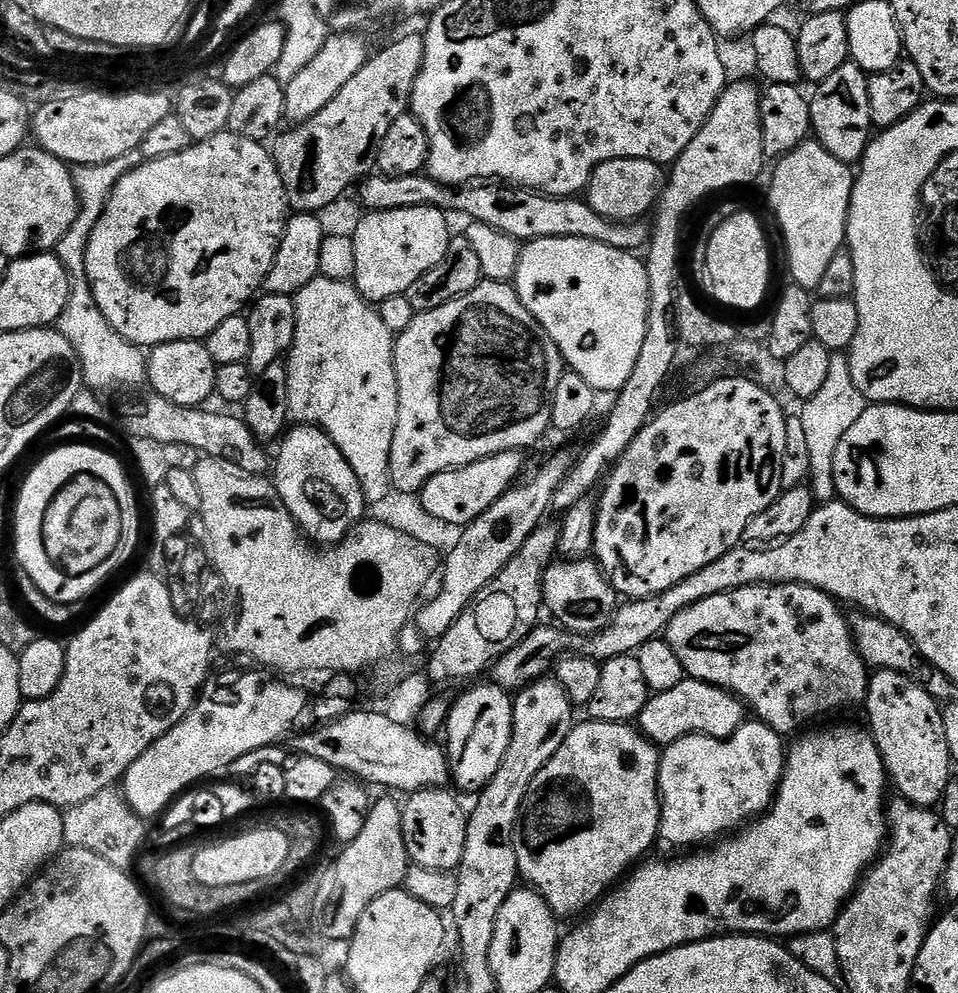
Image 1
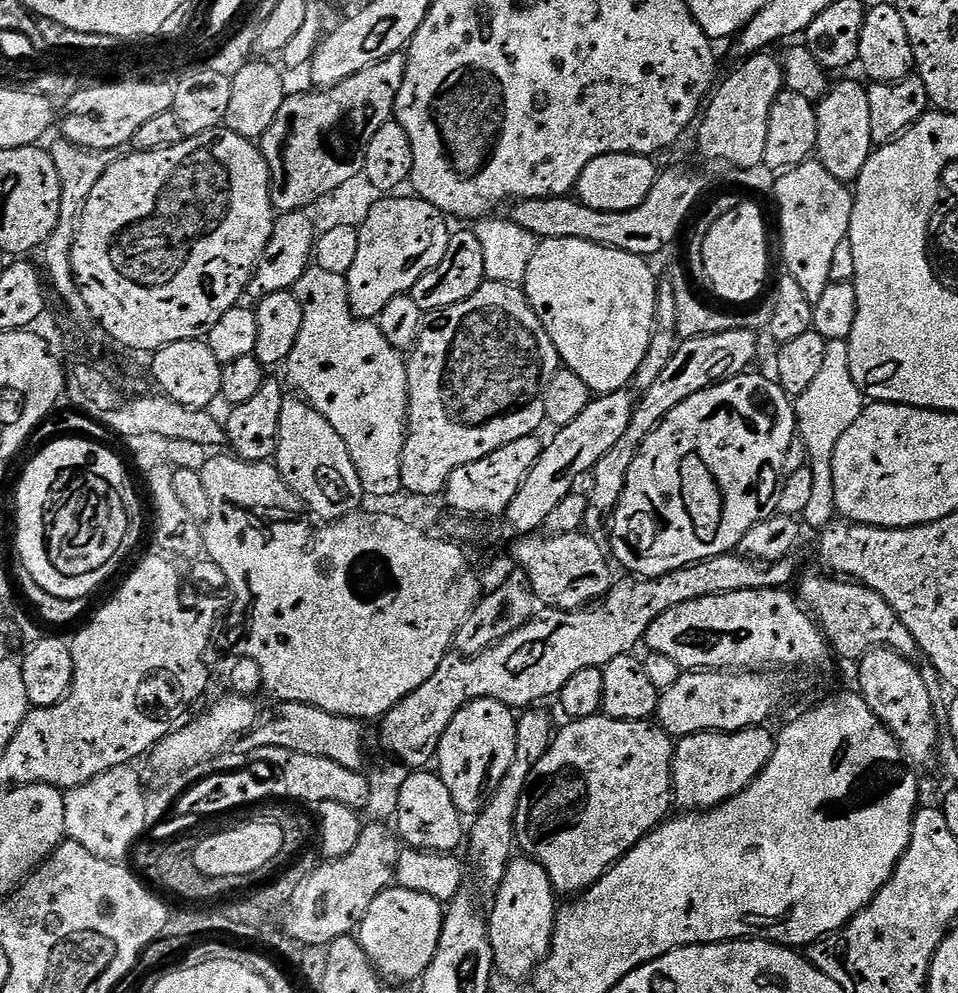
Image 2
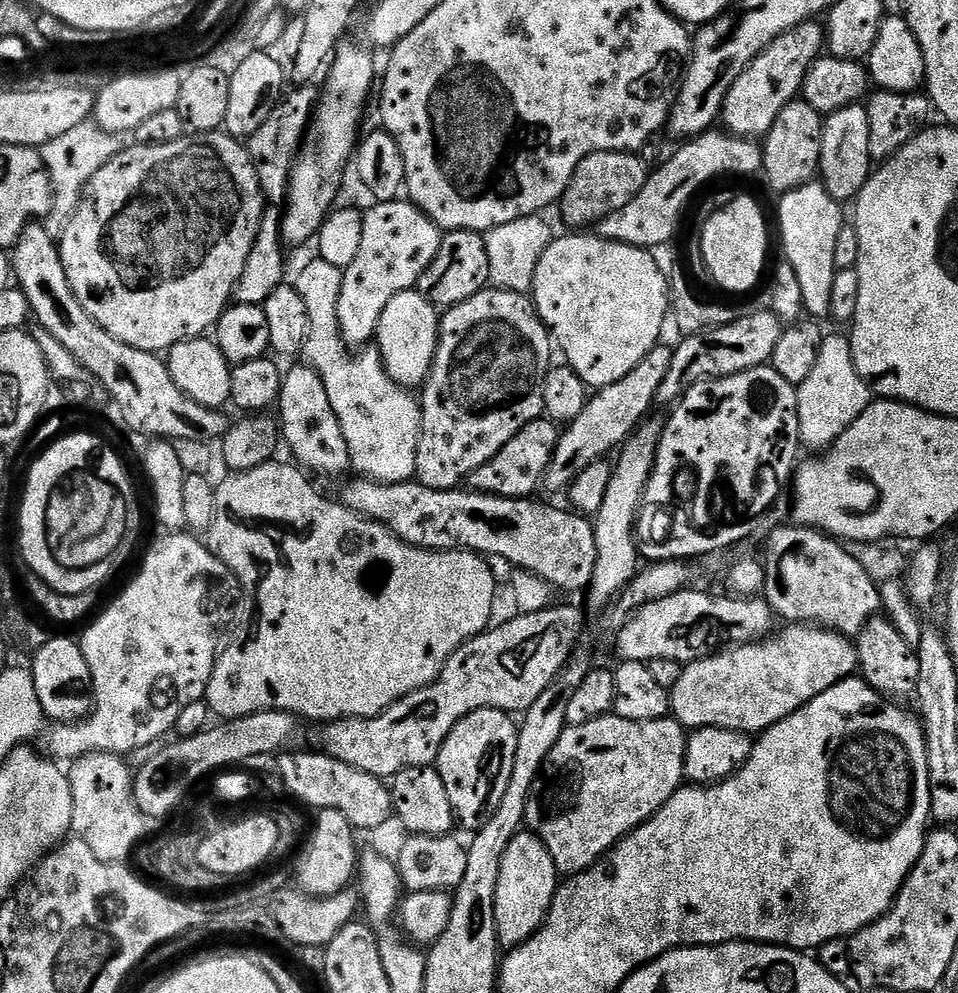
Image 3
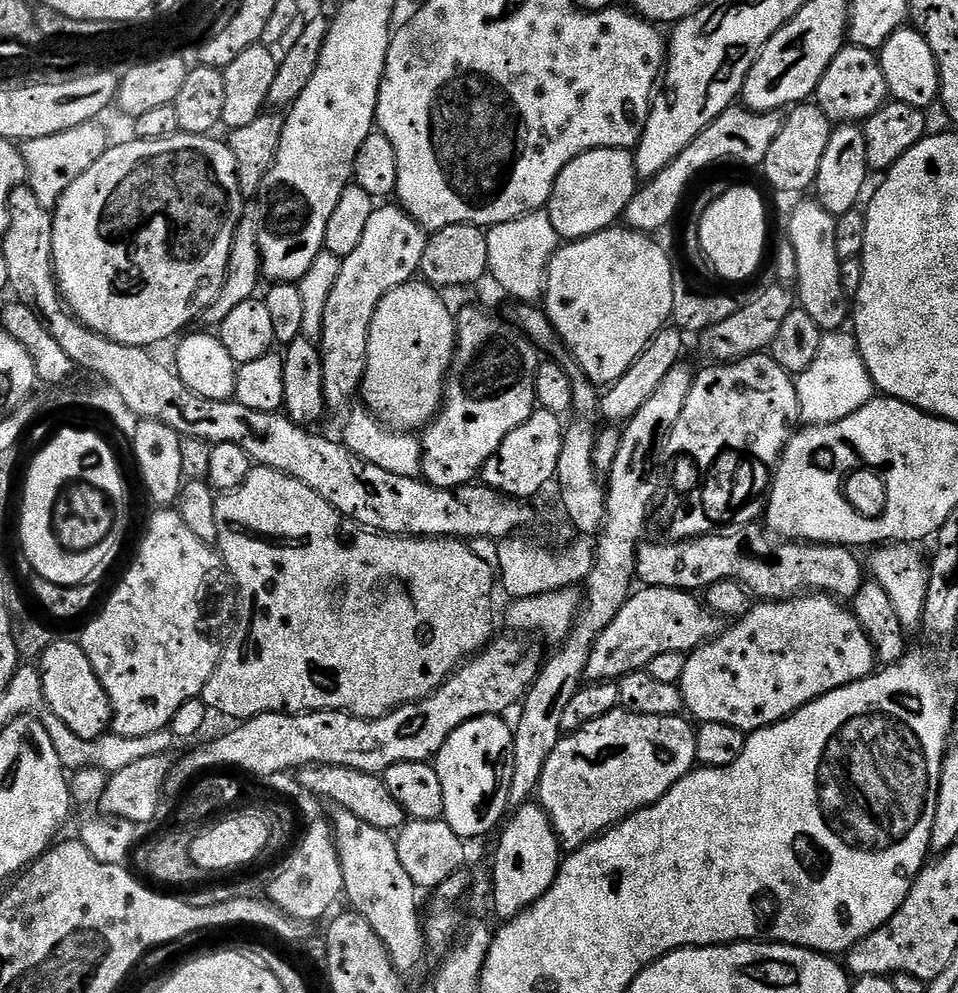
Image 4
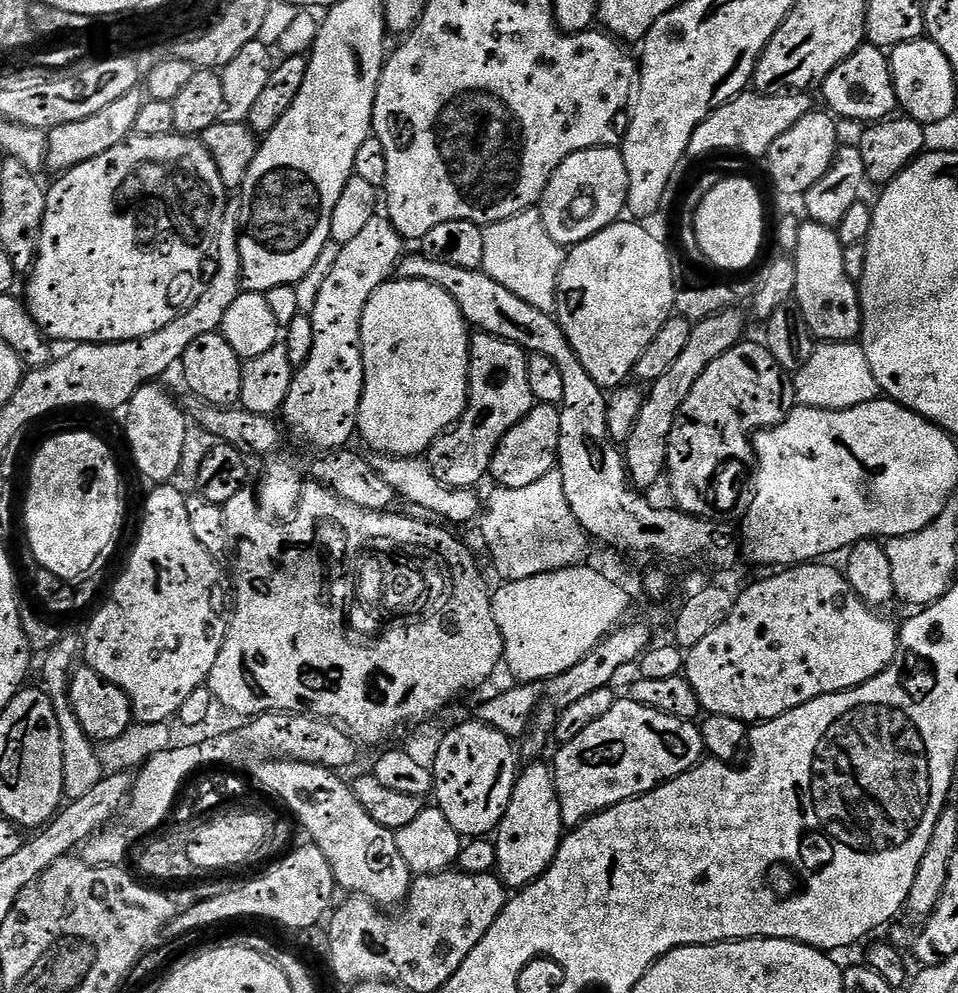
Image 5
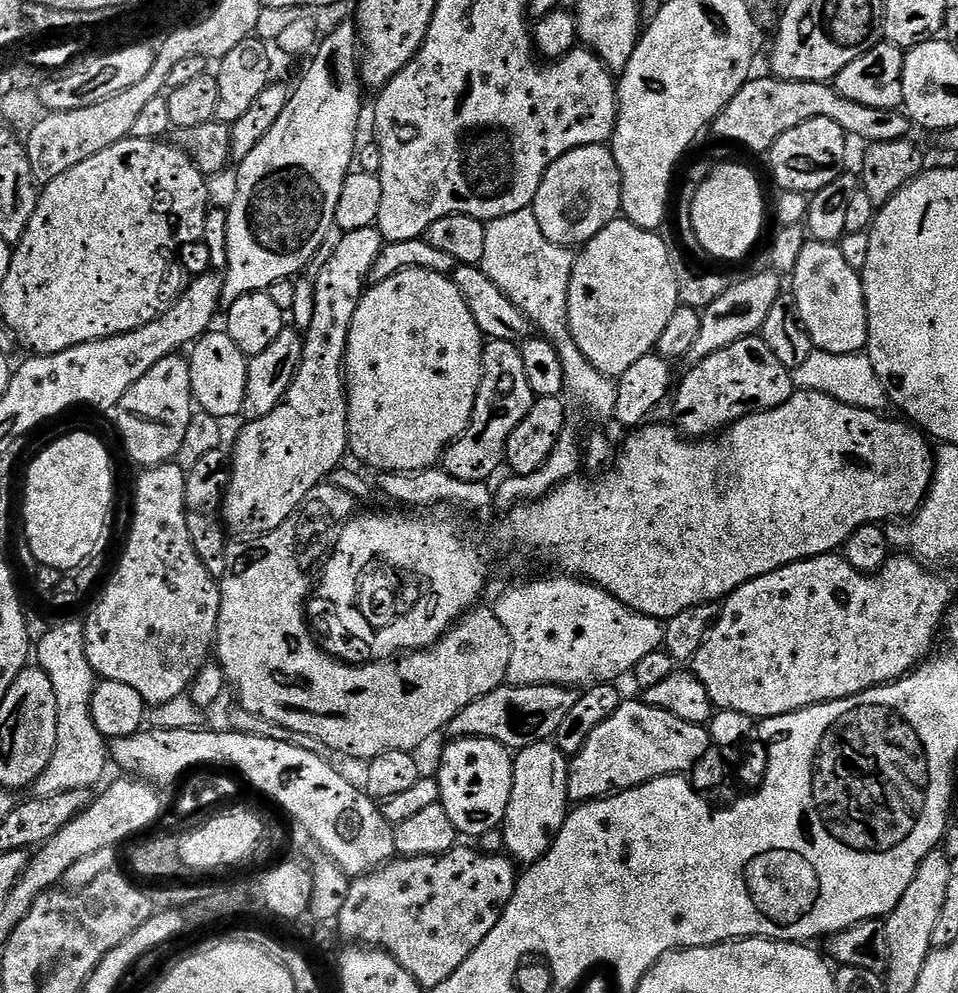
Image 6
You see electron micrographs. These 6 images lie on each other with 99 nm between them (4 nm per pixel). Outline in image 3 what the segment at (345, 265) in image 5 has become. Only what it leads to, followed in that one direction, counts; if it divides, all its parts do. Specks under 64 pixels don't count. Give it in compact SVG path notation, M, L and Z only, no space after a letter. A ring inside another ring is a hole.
M404 198L381 200L364 212L362 243L354 262L344 269L342 290L336 299L340 336L349 349L359 350L373 343L386 302L419 285L420 275L438 254L441 229L427 214Z

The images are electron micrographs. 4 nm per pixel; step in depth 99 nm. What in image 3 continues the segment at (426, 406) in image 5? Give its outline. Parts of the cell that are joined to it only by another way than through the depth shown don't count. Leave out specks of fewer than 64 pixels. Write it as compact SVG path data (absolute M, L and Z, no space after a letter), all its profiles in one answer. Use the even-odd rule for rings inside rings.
M418 290L403 292L386 302L386 310L382 310L374 344L380 350L384 369L395 384L409 390L419 389L423 385L434 362L440 337L440 318L441 313L436 305L431 304Z

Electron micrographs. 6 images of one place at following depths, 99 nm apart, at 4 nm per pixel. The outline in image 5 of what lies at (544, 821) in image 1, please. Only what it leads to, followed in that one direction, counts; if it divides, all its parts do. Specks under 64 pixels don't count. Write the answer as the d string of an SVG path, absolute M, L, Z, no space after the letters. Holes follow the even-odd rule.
M630 698L617 699L614 706L598 722L590 722L574 742L566 742L555 749L554 775L562 806L562 818L569 829L574 829L596 812L613 808L618 802L638 798L652 792L667 780L673 780L701 763L705 755L704 739L693 721L670 718L650 706L642 706Z

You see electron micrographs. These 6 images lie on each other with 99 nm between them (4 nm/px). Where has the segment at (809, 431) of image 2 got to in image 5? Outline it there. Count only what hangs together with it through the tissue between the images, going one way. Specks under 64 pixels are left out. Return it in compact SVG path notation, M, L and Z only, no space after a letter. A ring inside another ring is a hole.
M847 340L817 343L810 354L810 362L795 372L794 387L797 401L805 408L853 408L881 395L874 370L870 370L870 362L866 362L863 347Z

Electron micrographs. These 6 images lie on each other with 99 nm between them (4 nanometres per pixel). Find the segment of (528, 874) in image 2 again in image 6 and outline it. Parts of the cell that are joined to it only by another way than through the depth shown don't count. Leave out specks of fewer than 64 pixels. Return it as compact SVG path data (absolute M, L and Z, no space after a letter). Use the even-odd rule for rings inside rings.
M543 740L519 749L512 761L512 789L504 815L504 847L517 865L541 860L552 840L562 830L570 811L568 798L569 757L552 740Z

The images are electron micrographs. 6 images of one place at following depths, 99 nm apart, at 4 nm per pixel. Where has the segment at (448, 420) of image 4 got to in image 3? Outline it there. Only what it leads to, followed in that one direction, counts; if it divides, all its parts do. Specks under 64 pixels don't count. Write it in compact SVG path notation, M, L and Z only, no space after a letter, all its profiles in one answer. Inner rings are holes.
M489 286L483 292L474 294L474 298L466 298L466 302L455 304L452 308L447 309L440 318L440 337L434 354L434 362L430 366L428 377L424 379L422 391L418 396L420 441L416 447L415 483L430 486L434 490L450 490L451 488L461 487L471 477L472 472L478 470L486 462L490 462L490 458L494 458L494 454L498 454L498 450L502 450L502 446L506 446L506 442L510 442L510 438L514 438L514 434L518 434L518 430L522 430L522 426L541 419L544 416L546 374L554 364L552 352L554 353L554 341L548 327L540 321L540 315L536 313L535 304L523 292L511 292L505 288Z

